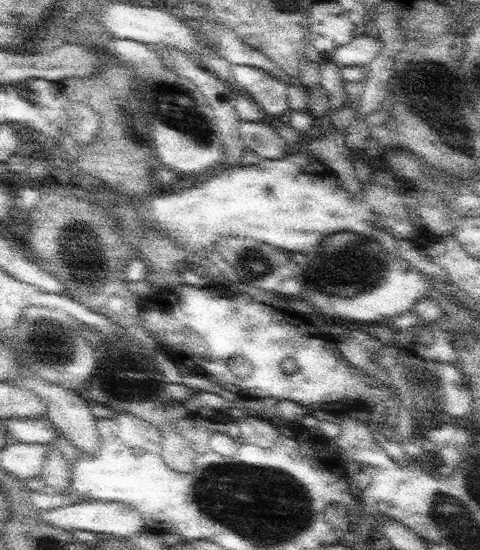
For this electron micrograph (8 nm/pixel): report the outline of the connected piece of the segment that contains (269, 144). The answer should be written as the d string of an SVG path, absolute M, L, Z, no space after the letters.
M241 121L240 133L244 146L248 150L255 152L260 159L283 159L289 153L289 149L286 147L286 142L284 139L280 137L278 131L275 131L270 126L261 127L258 123Z

